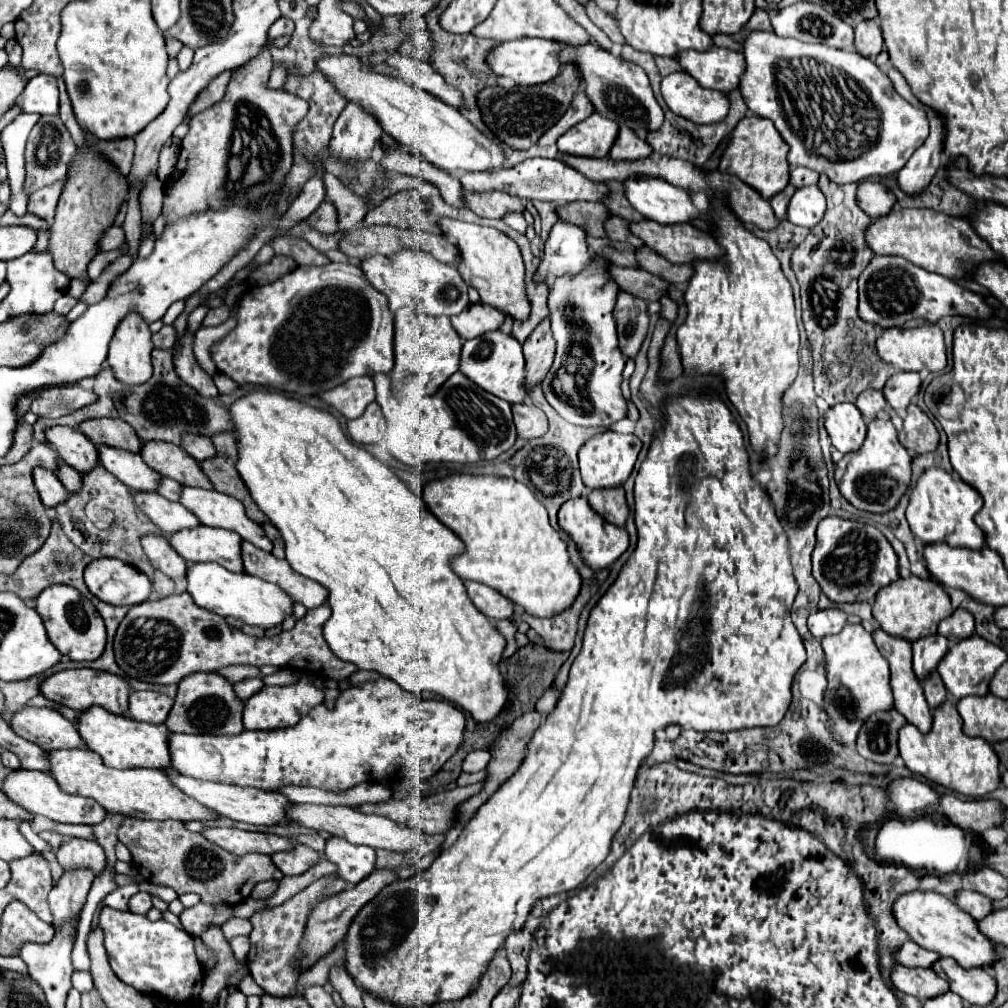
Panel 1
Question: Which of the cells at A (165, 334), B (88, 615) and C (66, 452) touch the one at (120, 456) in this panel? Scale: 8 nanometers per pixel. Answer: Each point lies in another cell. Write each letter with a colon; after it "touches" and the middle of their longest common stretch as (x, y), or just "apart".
A: apart
B: apart
C: touches (98, 455)

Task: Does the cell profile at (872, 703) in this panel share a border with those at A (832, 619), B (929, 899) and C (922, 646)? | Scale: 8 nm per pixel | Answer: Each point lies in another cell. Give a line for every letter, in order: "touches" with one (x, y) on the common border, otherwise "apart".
A: touches (834, 634)
B: apart
C: apart

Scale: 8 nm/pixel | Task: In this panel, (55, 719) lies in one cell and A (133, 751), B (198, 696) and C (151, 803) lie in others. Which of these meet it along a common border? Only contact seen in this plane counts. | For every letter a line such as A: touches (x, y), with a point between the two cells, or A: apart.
A: touches (81, 736)
B: apart
C: touches (68, 748)

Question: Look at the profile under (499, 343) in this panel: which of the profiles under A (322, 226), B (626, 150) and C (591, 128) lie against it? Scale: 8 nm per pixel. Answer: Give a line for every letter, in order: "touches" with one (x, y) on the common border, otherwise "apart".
A: apart
B: apart
C: apart

